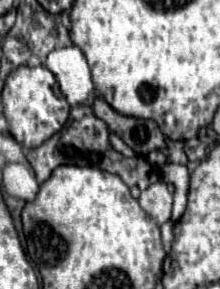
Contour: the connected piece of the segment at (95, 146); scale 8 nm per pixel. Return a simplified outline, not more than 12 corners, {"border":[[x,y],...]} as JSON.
{"border":[[75,105],[65,127],[27,151],[37,183],[59,165],[91,165],[145,189],[161,179],[109,145],[107,125]]}

